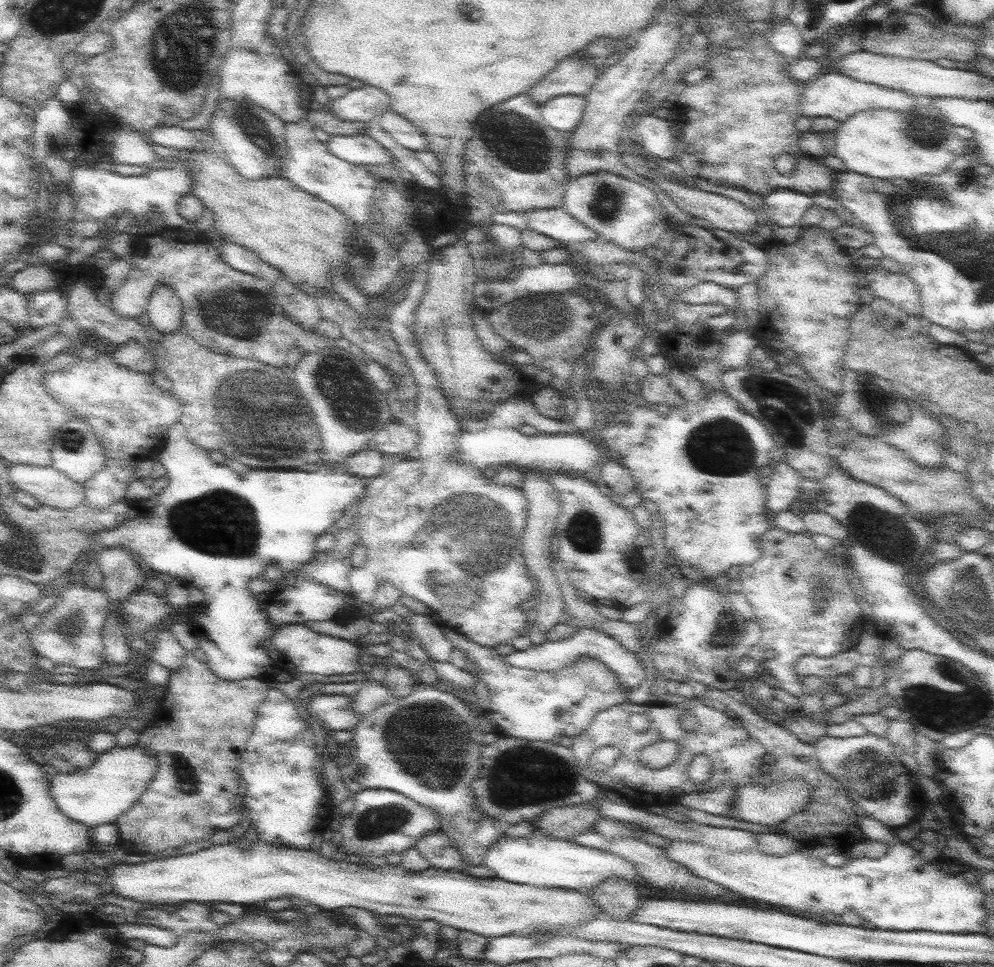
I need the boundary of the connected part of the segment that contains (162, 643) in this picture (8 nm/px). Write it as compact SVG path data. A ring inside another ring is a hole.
M170 626L160 627L157 638L158 641L150 658L162 664L162 666L168 668L171 672L178 670L182 666L182 662L186 659L187 650L176 636L174 636Z

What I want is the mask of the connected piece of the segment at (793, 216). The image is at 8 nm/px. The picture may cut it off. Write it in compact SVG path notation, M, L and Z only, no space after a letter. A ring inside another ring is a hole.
M777 189L763 198L762 213L778 226L794 226L802 222L806 210L815 205L812 196L791 189Z

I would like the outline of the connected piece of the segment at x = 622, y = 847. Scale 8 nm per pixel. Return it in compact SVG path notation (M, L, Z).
M593 829L585 831L582 834L577 834L574 838L578 844L587 847L594 847L603 851L608 851L612 854L625 858L627 861L635 864L636 870L645 878L645 882L660 888L660 890L667 890L670 892L686 892L686 894L700 894L700 896L724 896L728 894L728 890L724 886L720 886L717 882L712 882L710 879L702 878L700 875L693 873L684 864L680 864L674 860L666 849L652 846L648 842L640 838L613 838L608 840L599 832Z

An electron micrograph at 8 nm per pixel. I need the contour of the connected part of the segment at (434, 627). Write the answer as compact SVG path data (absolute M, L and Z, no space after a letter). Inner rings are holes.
M412 613L410 629L421 640L422 646L428 651L429 658L436 662L452 662L457 654L452 641L444 634L442 626L434 623L429 615Z

